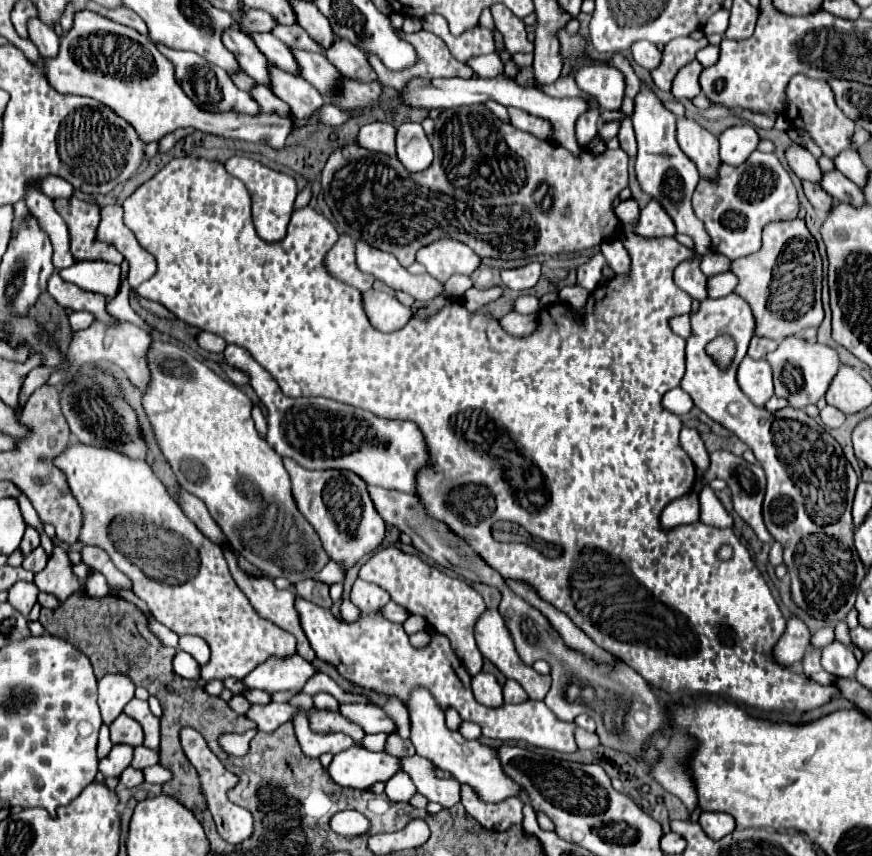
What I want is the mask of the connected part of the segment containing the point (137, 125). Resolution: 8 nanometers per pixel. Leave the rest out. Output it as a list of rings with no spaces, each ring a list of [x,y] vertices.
[[[81,11],[75,15],[73,29],[61,37],[61,49],[55,59],[43,59],[47,79],[59,93],[85,95],[107,105],[123,117],[143,143],[159,141],[179,127],[201,129],[229,139],[251,143],[267,143],[273,149],[283,149],[291,133],[291,119],[279,115],[209,115],[201,111],[181,89],[175,79],[175,67],[161,55],[155,43],[139,31],[113,23],[97,13]]]

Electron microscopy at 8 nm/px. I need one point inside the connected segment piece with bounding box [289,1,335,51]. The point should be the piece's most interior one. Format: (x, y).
(309, 17)

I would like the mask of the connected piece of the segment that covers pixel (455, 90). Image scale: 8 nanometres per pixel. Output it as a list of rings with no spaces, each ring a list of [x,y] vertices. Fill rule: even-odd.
[[[499,75],[493,79],[481,79],[481,77],[471,77],[471,79],[413,79],[407,89],[401,93],[403,101],[407,105],[413,107],[425,107],[425,109],[433,109],[433,107],[441,107],[441,109],[449,109],[449,107],[461,107],[461,105],[477,105],[477,103],[485,103],[487,99],[493,99],[505,107],[519,107],[531,115],[539,115],[551,121],[551,125],[555,127],[555,139],[569,151],[573,151],[575,157],[579,157],[581,147],[575,143],[575,135],[573,135],[573,125],[575,119],[587,111],[587,103],[583,103],[583,99],[555,99],[545,95],[543,91],[539,91],[537,87],[521,87],[517,85],[513,79]]]

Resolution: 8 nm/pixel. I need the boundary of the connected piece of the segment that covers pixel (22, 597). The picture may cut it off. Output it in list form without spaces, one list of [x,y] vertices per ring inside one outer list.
[[[17,581],[9,589],[9,599],[7,601],[11,601],[11,605],[27,617],[29,611],[31,611],[31,607],[37,603],[37,595],[39,595],[39,589],[35,587],[35,583]]]

